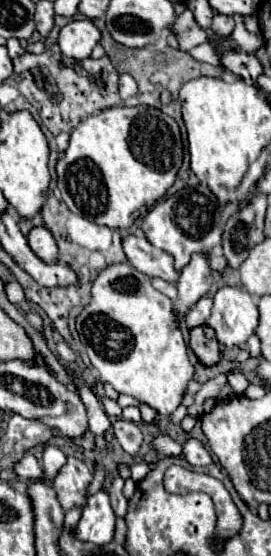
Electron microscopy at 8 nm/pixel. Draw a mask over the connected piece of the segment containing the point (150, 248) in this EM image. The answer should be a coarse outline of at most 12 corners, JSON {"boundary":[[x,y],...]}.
{"boundary":[[146,237],[122,239],[126,259],[148,277],[178,279],[172,257]]}

